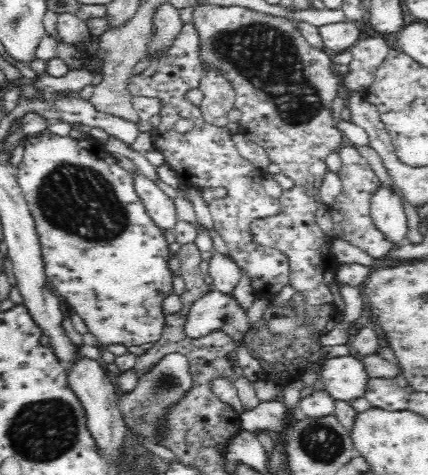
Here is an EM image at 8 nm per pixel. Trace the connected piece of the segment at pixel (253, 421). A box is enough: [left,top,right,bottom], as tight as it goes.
[239,391,285,433]

